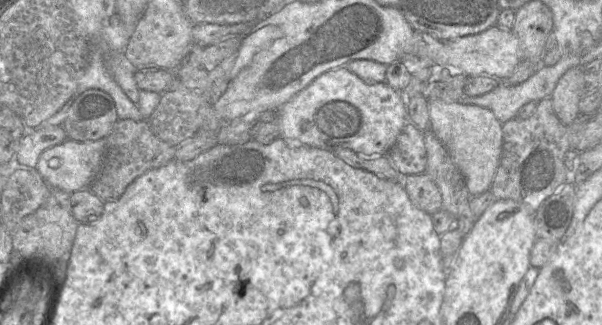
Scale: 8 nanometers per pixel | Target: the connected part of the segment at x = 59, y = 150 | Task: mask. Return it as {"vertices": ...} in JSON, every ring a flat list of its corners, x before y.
{"vertices":[[67,138,60,144,44,150,39,156,36,170,51,187,68,193,88,188,99,173,106,154,106,139,78,142]]}

